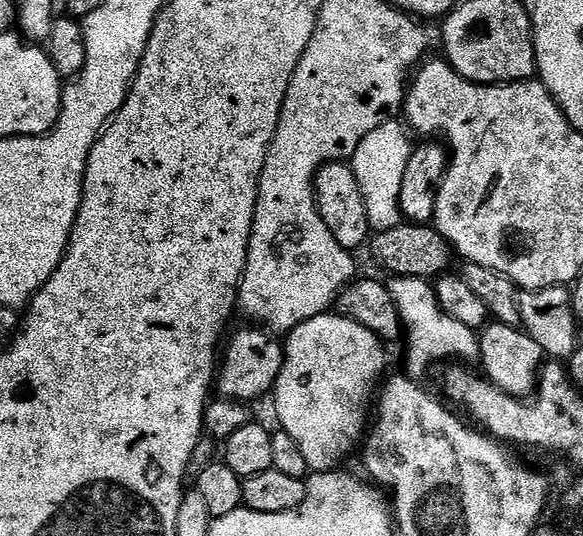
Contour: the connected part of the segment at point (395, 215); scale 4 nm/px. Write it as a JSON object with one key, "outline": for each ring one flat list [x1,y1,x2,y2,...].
{"outline":[[391,121,380,125,360,143,352,160,354,176,364,193,364,205,368,209,368,221,375,232,392,231,403,222,400,195,404,185,404,171,412,154,410,139,402,132,403,124]]}

